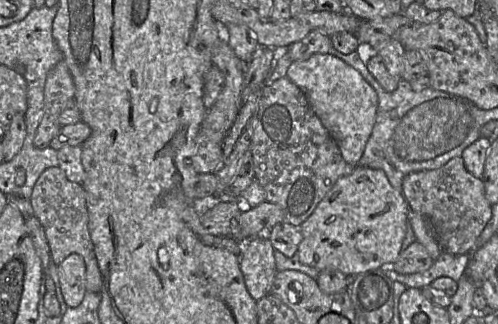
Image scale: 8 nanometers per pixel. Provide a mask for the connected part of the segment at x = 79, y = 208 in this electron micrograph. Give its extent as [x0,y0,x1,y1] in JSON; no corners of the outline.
[29,167,103,293]

